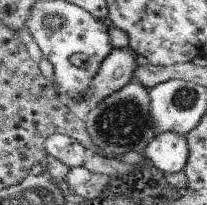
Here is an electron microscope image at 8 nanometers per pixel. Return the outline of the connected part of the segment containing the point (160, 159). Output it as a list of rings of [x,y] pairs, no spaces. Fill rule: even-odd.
[[[167,131],[155,136],[144,153],[150,159],[151,165],[157,167],[163,174],[171,175],[183,171],[188,151],[185,135]]]

